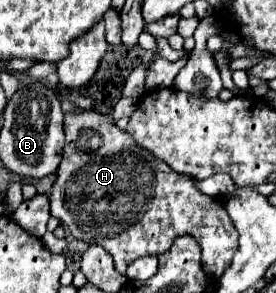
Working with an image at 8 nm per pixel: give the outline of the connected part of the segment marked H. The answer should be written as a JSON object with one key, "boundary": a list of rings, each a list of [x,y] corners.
{"boundary":[[[100,111],[64,113],[64,131],[66,147],[56,173],[56,185],[50,195],[50,213],[60,221],[60,225],[68,227],[72,237],[102,245],[114,257],[118,273],[126,275],[126,267],[134,259],[166,253],[176,237],[190,233],[202,247],[204,271],[214,277],[222,277],[238,249],[238,231],[226,213],[224,201],[200,193],[192,177],[174,173],[162,159],[154,157],[148,149],[142,149],[126,131]]]}

